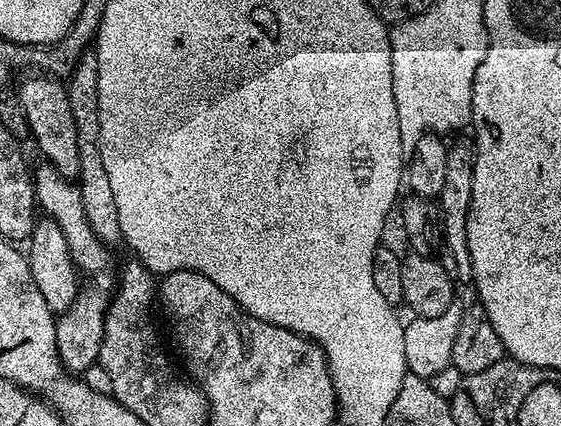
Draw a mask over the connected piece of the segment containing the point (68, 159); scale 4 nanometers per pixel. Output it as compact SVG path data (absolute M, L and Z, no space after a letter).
M51 76L28 78L20 86L18 110L24 113L24 122L36 137L36 146L45 154L47 165L69 180L78 179L78 142L74 128L74 114L70 112L70 100L63 81Z

